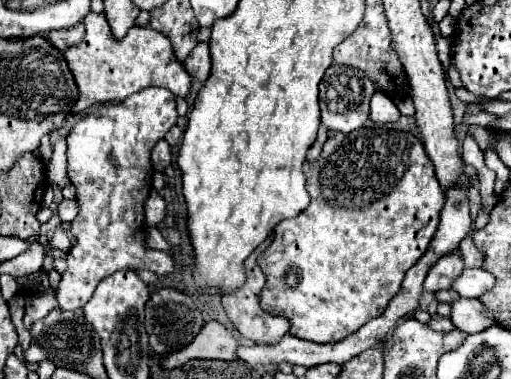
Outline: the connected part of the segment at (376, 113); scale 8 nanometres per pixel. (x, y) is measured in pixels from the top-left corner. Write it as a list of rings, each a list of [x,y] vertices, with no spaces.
[[[375,92],[373,98],[371,98],[371,114],[369,118],[373,122],[395,122],[399,120],[399,110],[395,106],[395,102],[383,94],[383,92]]]

